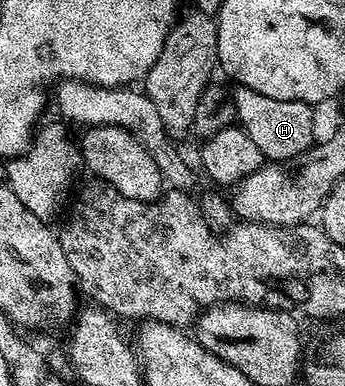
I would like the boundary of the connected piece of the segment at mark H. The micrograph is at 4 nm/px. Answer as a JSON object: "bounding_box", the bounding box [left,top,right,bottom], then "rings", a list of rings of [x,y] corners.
{"bounding_box":[231,87,317,163],"rings":[[[243,87],[233,88],[231,96],[239,128],[250,135],[251,141],[258,146],[258,151],[262,151],[269,162],[292,163],[303,158],[313,148],[317,140],[316,117],[312,114],[313,106],[309,102],[270,99],[270,95],[262,95]]]}

